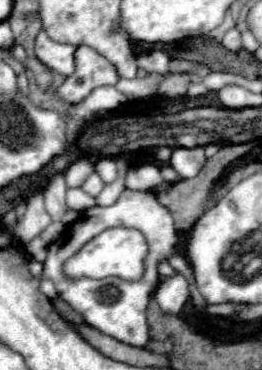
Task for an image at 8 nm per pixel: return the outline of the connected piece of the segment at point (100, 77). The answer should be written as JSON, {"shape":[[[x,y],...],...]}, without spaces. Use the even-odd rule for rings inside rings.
{"shape":[[[77,47],[75,53],[75,73],[69,75],[59,87],[57,97],[67,103],[79,103],[85,99],[95,87],[115,85],[119,81],[117,69],[103,57],[97,55],[91,47]]]}

